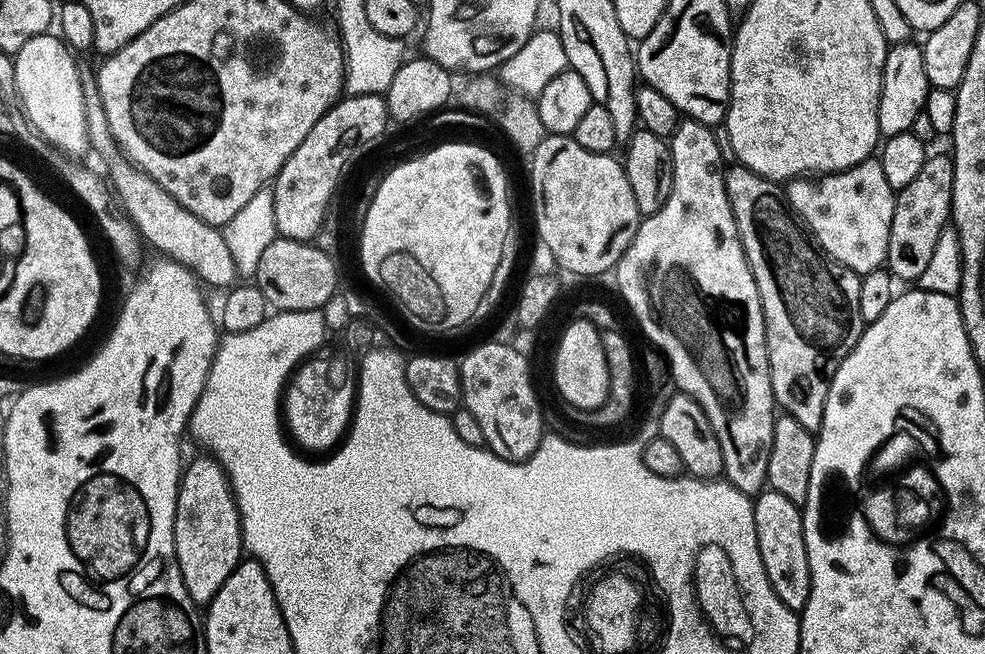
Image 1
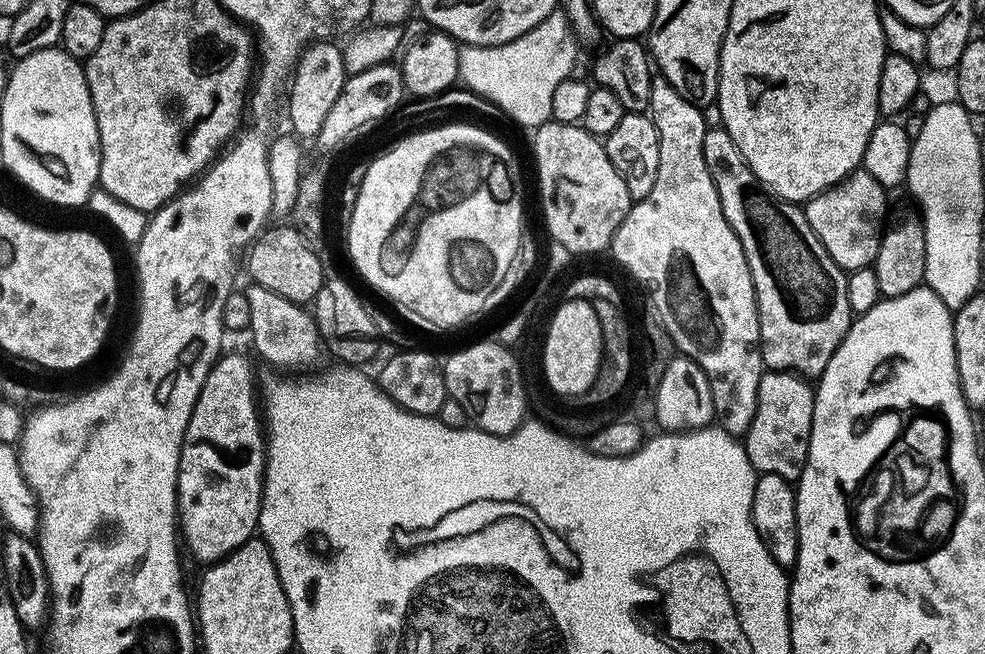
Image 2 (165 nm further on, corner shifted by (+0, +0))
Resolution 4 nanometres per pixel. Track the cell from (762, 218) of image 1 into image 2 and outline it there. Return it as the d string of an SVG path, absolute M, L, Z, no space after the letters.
M708 126L704 129L702 158L706 158L706 170L710 170L710 178L718 190L722 214L726 218L726 222L734 230L734 234L738 234L738 242L742 242L742 250L746 254L746 262L750 266L750 274L754 282L754 294L756 295L758 322L760 323L760 359L765 369L768 370L795 372L805 378L818 378L826 370L834 350L838 350L838 346L846 338L846 334L850 330L854 319L854 314L850 310L850 298L846 298L847 275L844 269L839 268L834 262L834 258L830 258L830 254L826 250L826 246L822 246L818 234L814 234L814 230L810 230L810 222L806 218L803 207L799 204L792 204L788 200L778 200L775 196L765 191L760 179L754 174L754 170L750 170L746 158L742 158L742 150L738 150L738 146L734 146L734 138L730 138L730 134L722 126L715 127Z

